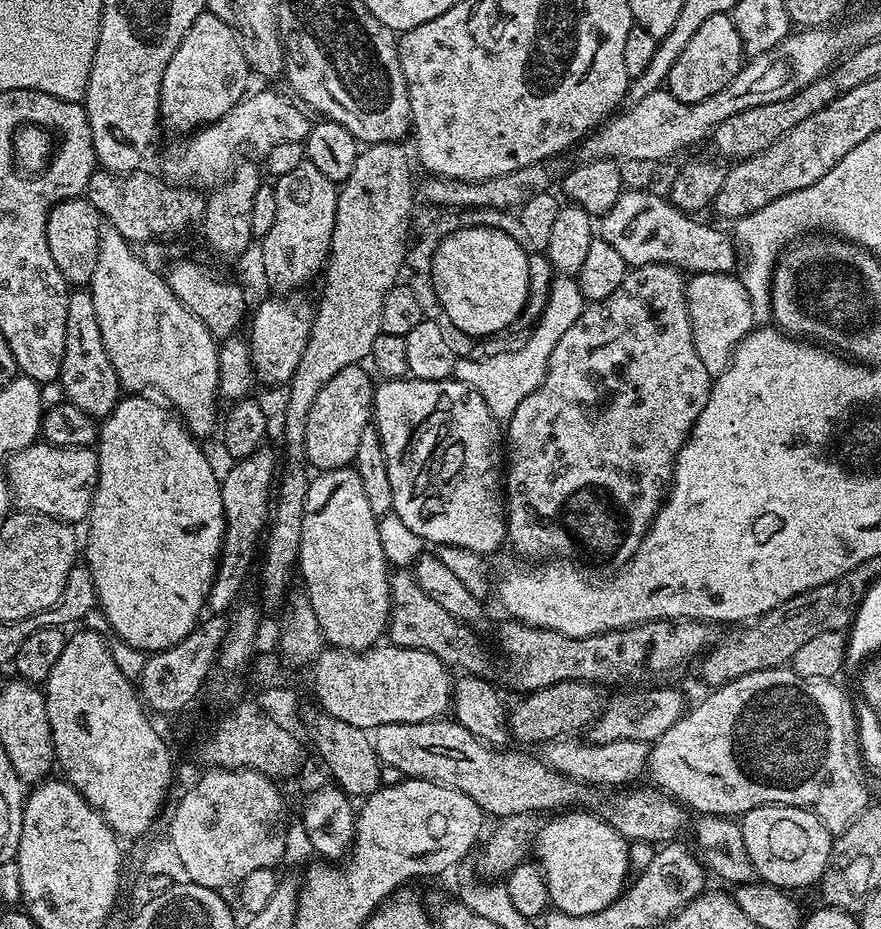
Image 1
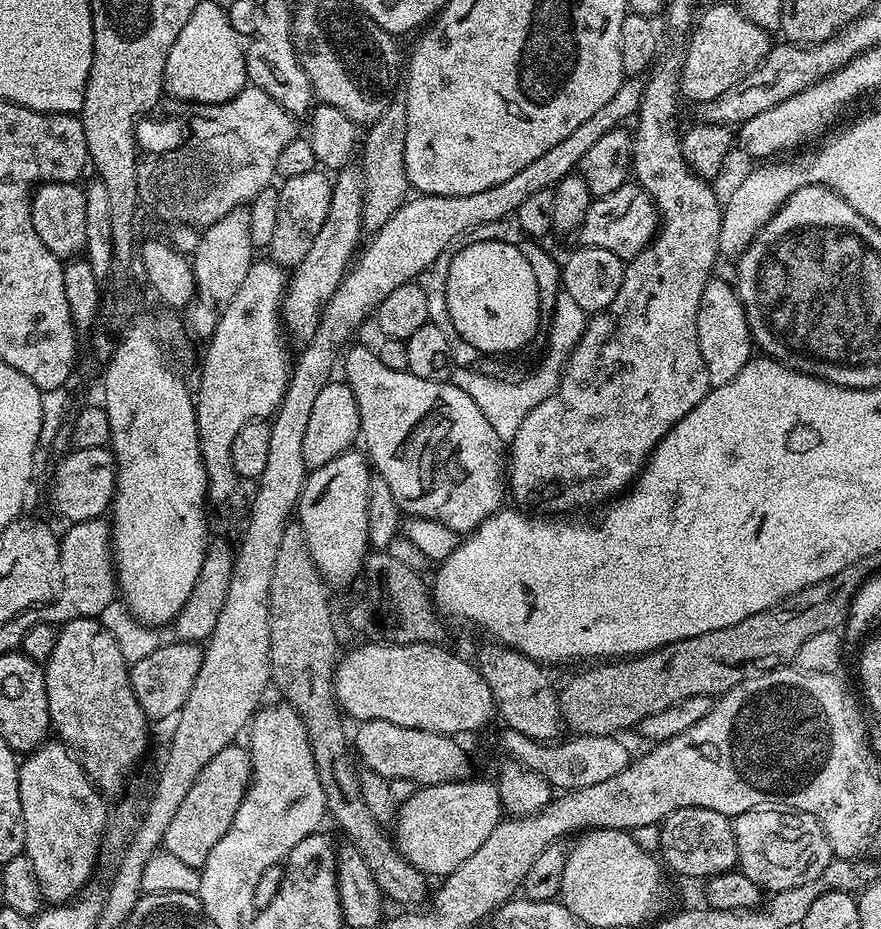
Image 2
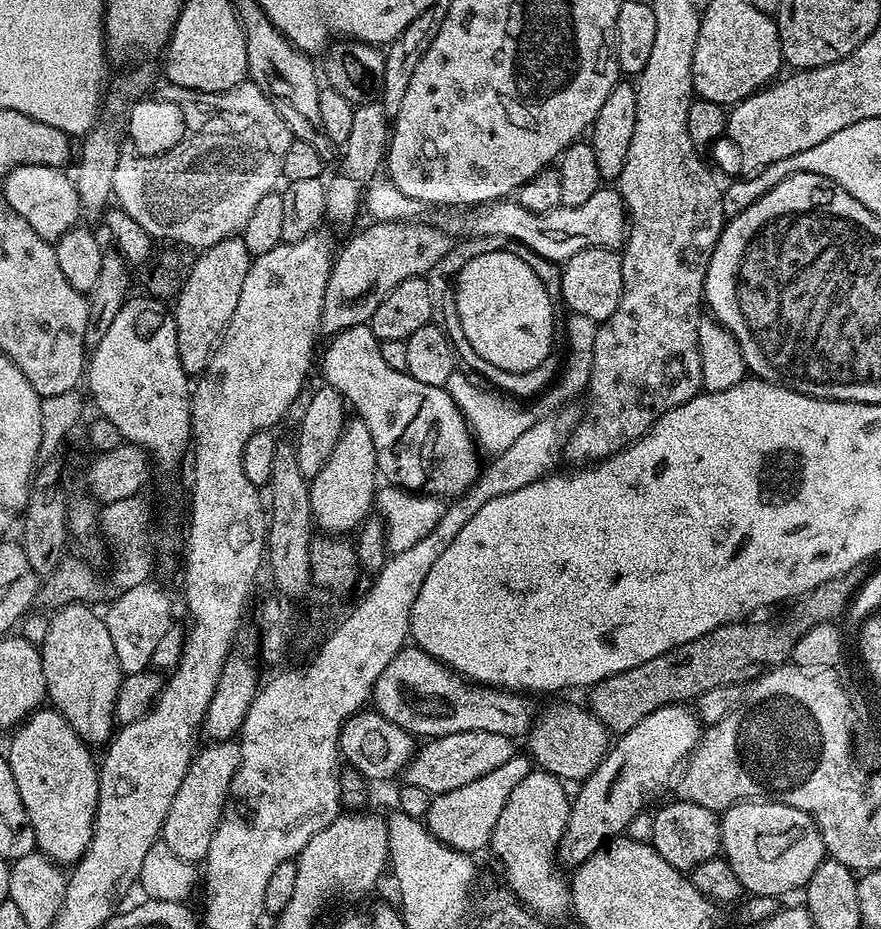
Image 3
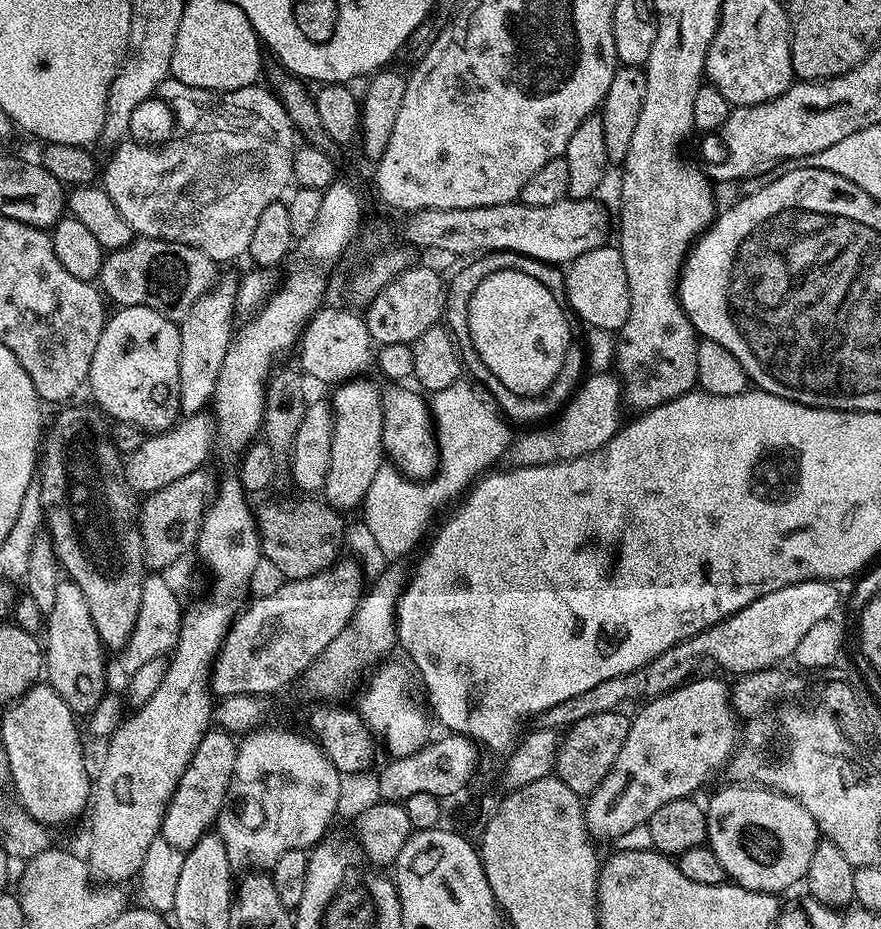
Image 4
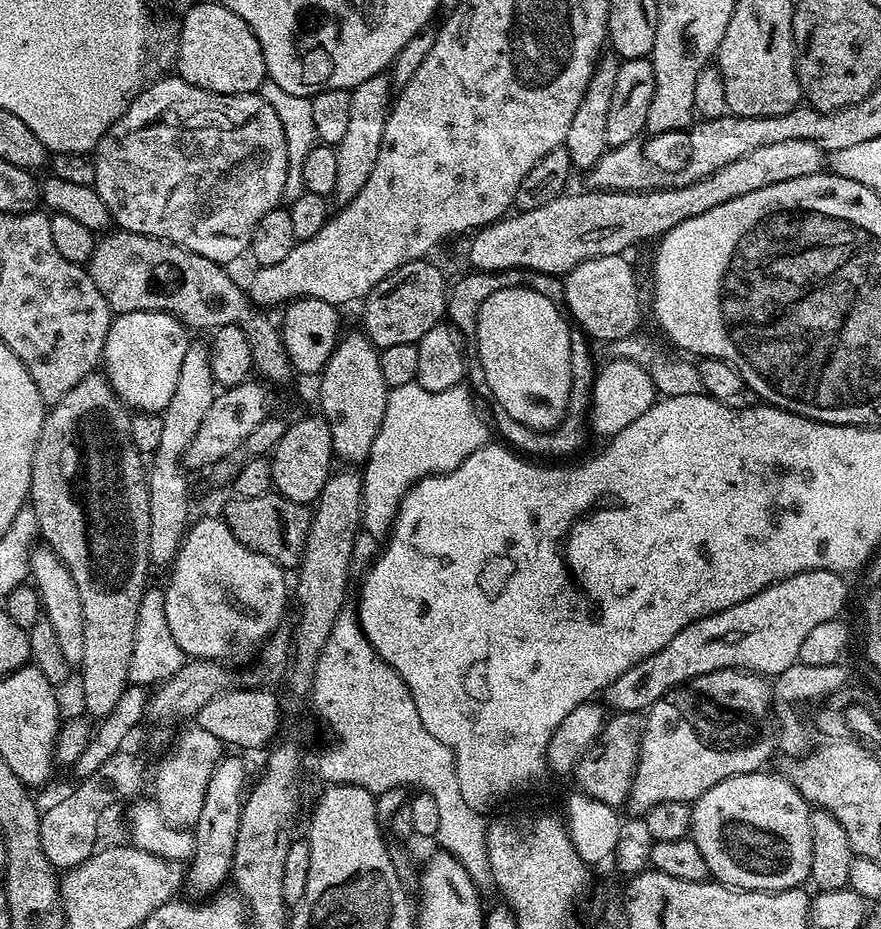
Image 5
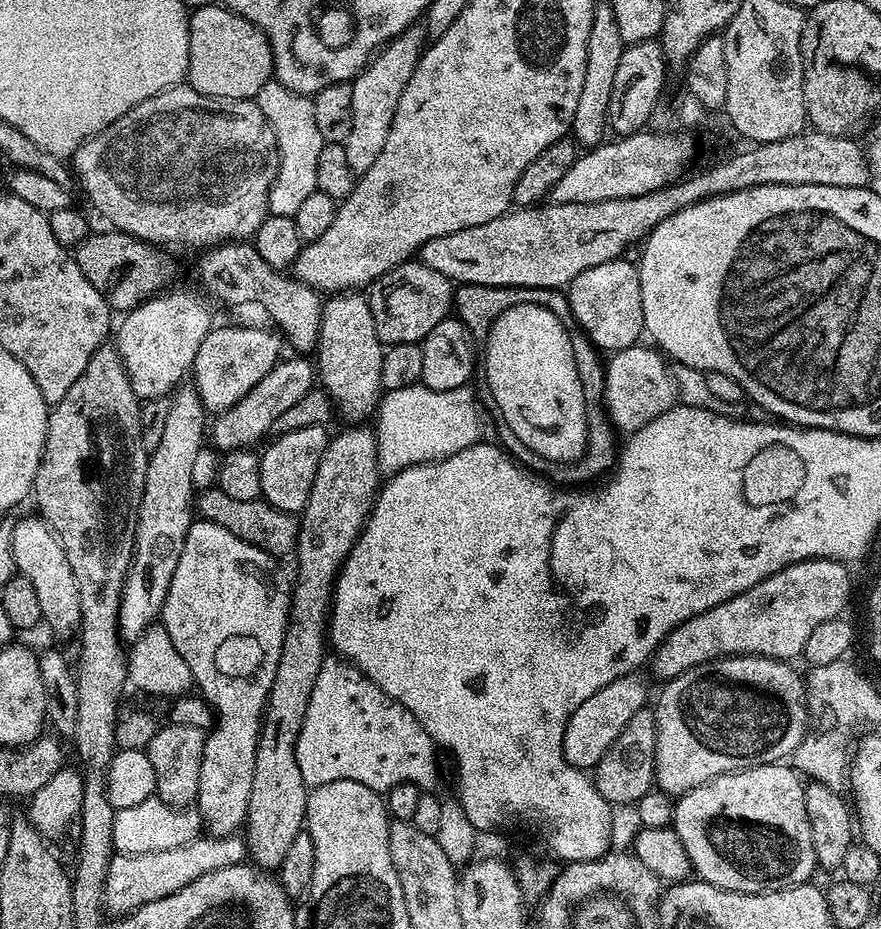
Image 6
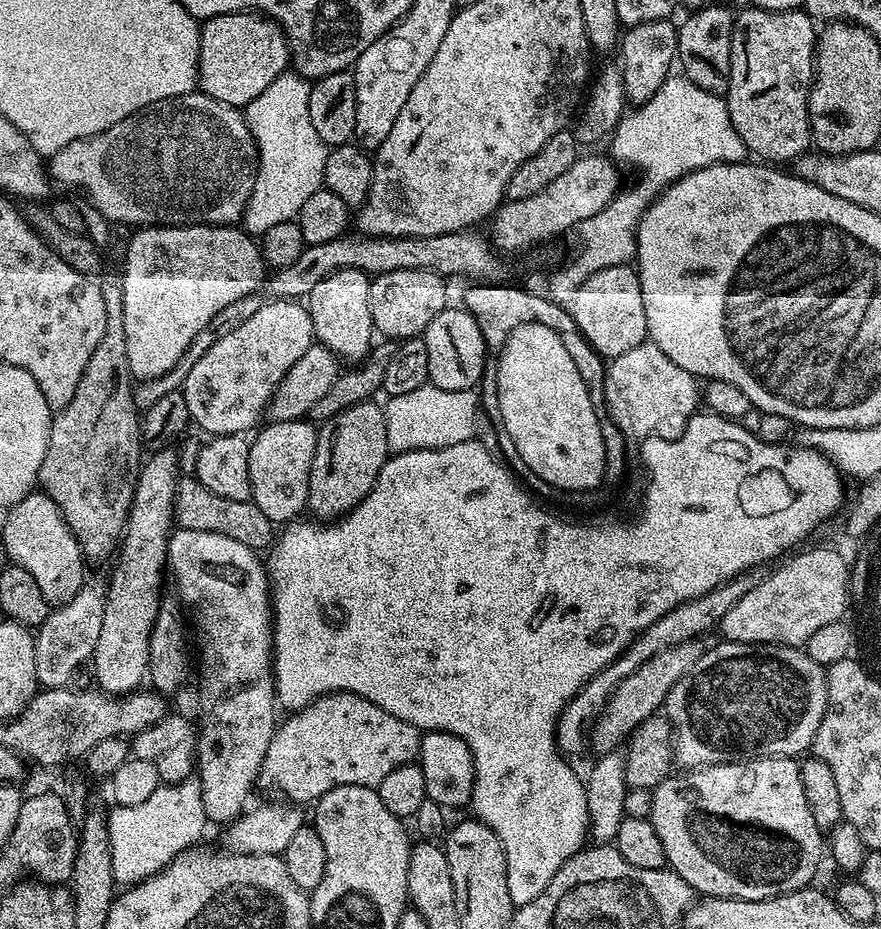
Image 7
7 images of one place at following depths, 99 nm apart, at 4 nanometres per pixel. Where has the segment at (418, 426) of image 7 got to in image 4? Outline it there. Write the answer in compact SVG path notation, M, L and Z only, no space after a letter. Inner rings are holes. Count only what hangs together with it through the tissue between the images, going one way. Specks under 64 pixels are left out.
M464 383L451 384L446 386L446 390L438 390L430 396L436 445L440 451L440 465L435 474L421 482L409 480L395 466L382 466L374 474L374 482L370 482L370 490L363 494L362 520L374 534L375 541L388 562L403 561L404 555L415 546L416 539L423 534L432 511L439 504L452 499L455 501L461 494L467 493L473 481L485 470L491 469L495 465L492 463L503 452L505 455L513 443L514 432L507 428L509 425L503 419L500 421L484 405L483 398L475 392L477 389L471 383Z

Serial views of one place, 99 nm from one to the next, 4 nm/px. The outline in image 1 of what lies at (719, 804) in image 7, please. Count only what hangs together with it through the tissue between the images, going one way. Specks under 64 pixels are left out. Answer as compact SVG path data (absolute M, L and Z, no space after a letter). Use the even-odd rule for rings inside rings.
M764 804L761 808L744 813L739 826L742 842L746 842L746 854L750 854L750 862L754 862L754 870L763 883L796 890L792 888L815 885L824 875L834 836L817 813L785 804Z

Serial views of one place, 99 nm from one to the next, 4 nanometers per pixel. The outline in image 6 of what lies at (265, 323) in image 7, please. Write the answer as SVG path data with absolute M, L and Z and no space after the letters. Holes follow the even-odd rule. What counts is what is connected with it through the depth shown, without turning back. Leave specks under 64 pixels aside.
M216 326L206 334L206 338L202 338L202 349L206 350L206 356L208 352L208 369L204 372L208 381L205 382L204 388L202 387L202 392L207 403L211 407L212 404L216 407L217 413L222 413L230 406L234 406L237 400L246 398L248 389L258 386L258 382L262 382L262 378L266 378L266 374L270 374L272 367L281 359L281 337L275 331L272 332L267 332L264 328ZM231 340L232 348L228 345ZM232 356L236 360L232 360Z

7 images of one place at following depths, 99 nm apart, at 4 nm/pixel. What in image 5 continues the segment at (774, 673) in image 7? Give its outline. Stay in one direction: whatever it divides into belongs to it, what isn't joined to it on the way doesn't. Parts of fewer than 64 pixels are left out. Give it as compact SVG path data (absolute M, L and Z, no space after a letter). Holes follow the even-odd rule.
M727 668L681 684L644 716L640 761L627 807L643 814L658 802L692 804L726 778L761 771L776 752L772 720L772 684L757 673Z

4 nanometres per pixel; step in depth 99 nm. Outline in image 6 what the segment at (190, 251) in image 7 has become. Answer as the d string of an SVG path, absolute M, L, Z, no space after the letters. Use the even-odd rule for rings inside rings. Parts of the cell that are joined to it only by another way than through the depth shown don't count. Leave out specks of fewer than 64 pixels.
M229 242L215 245L203 253L200 280L220 300L228 304L261 304L272 315L275 327L292 343L293 353L308 354L320 343L321 293L301 280L271 268L258 254L255 243ZM165 291L157 294L151 300L146 300L123 317L120 333L114 336L115 347L120 350L126 374L130 378L130 386L134 394L141 400L153 400L159 396L168 396L181 383L180 380L192 368L196 355L202 352L202 338L212 331L214 321L208 313L208 308L192 292Z

